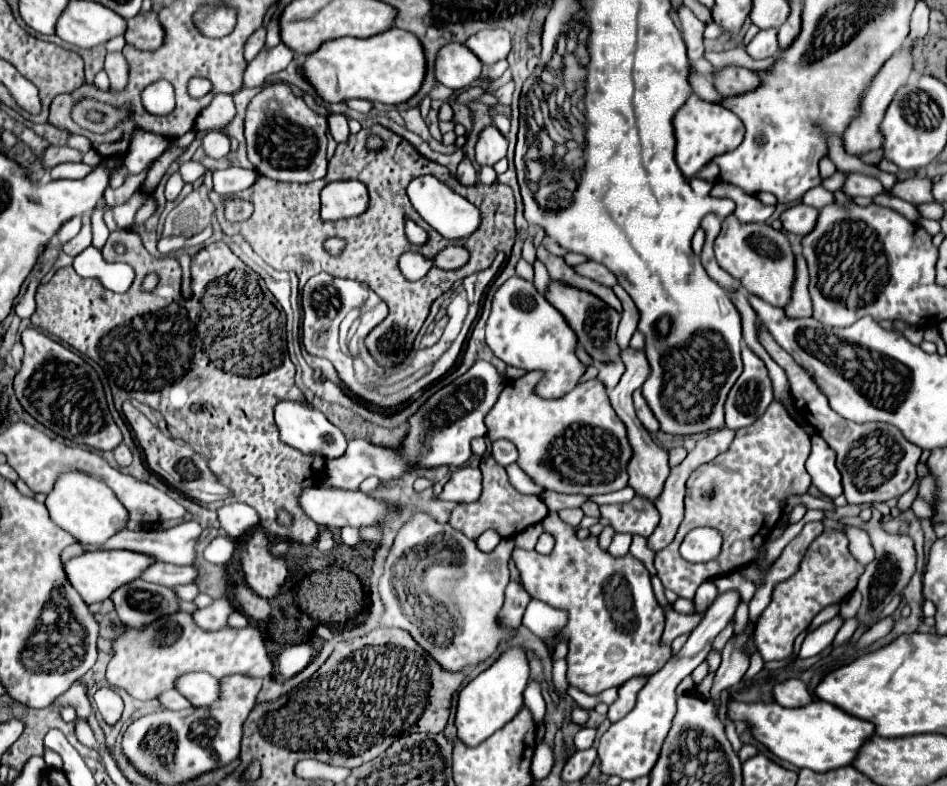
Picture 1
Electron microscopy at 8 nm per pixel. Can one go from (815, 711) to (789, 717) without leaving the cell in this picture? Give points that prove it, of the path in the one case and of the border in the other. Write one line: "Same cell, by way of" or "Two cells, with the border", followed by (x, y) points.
Same cell, by way of (802, 713)

